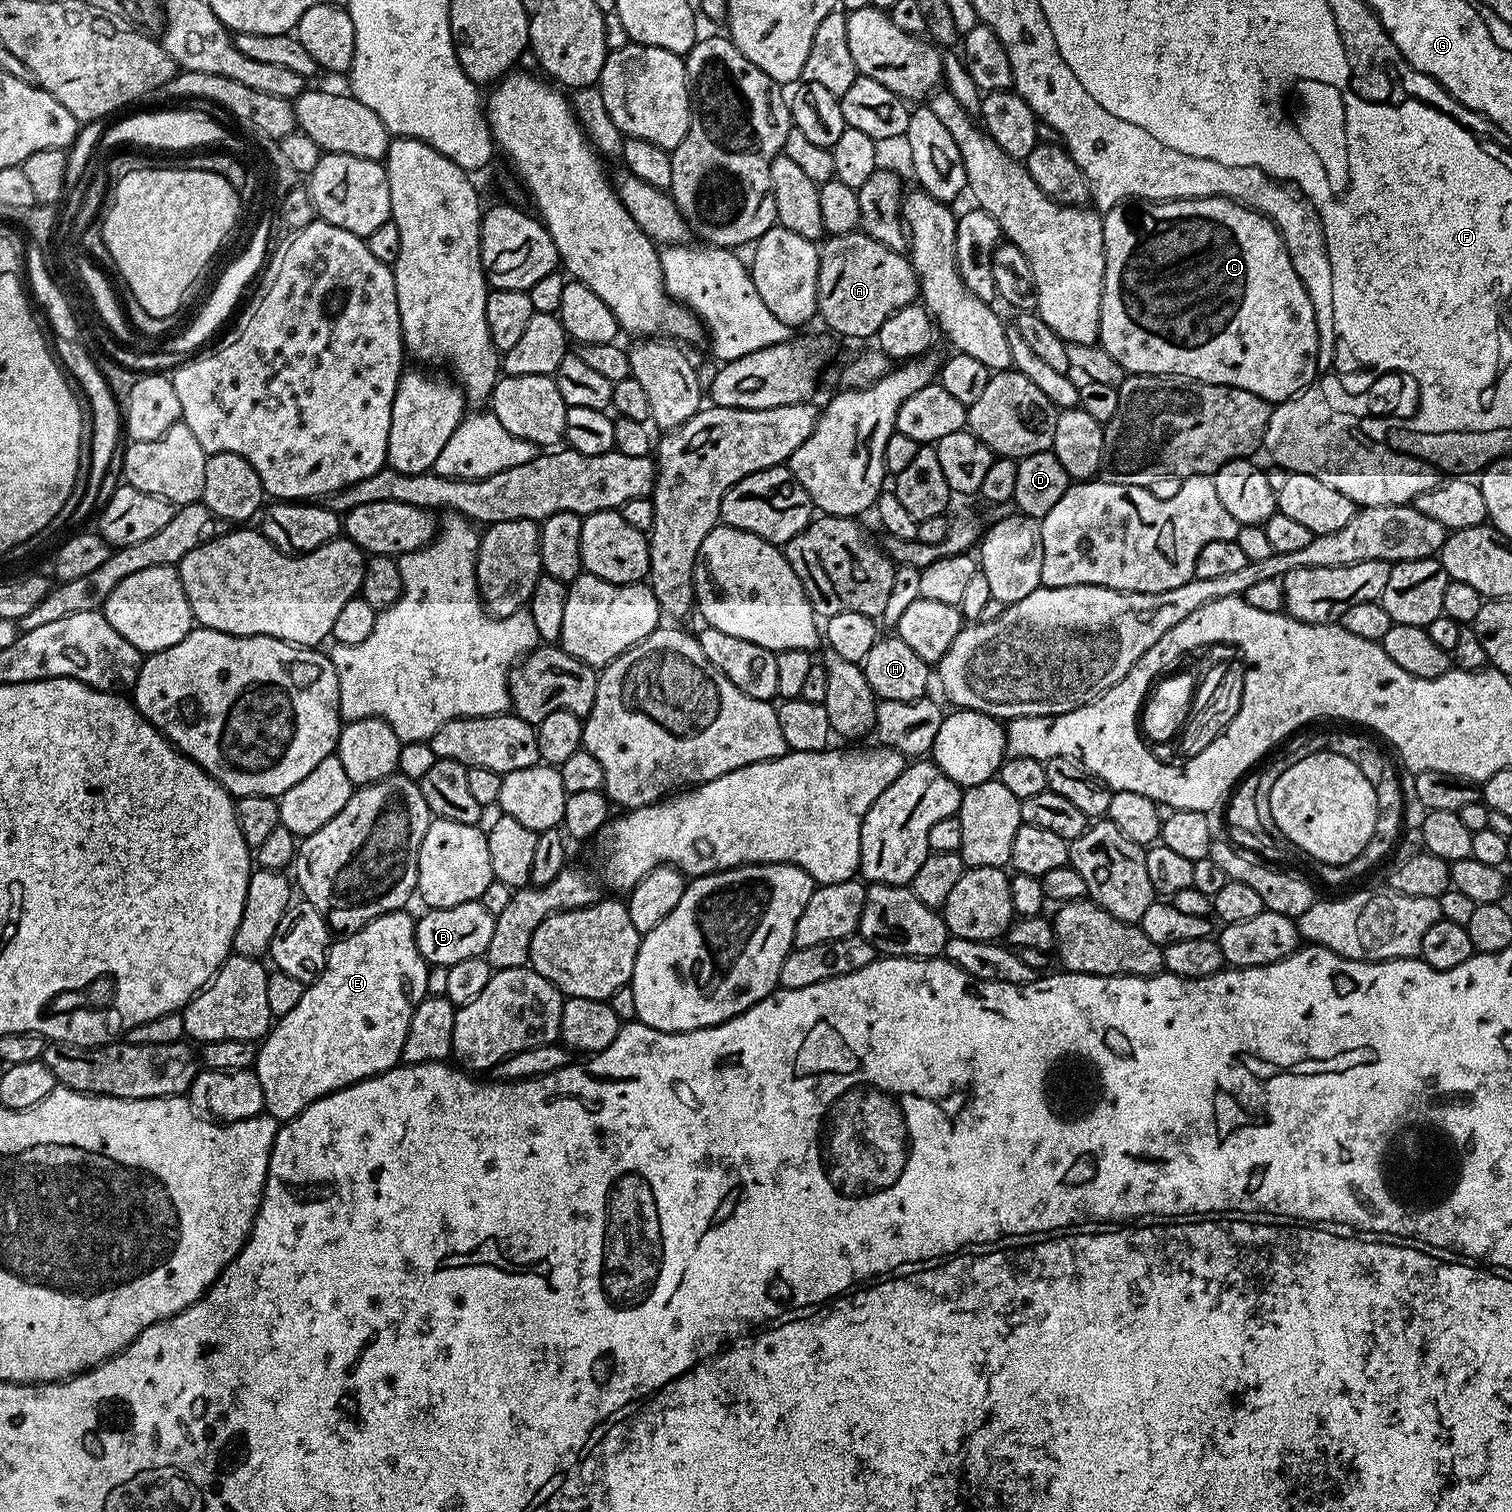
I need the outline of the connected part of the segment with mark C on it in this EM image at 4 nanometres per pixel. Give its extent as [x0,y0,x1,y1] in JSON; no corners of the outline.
[1098,196,1320,402]

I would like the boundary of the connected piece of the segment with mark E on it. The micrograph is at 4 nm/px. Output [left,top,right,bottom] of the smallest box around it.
[254,910,430,1121]

